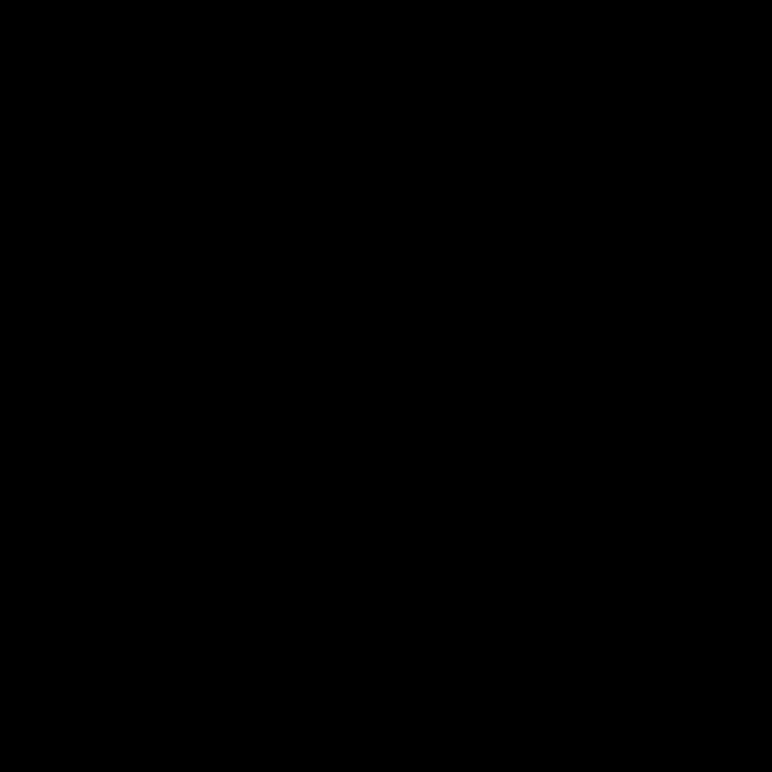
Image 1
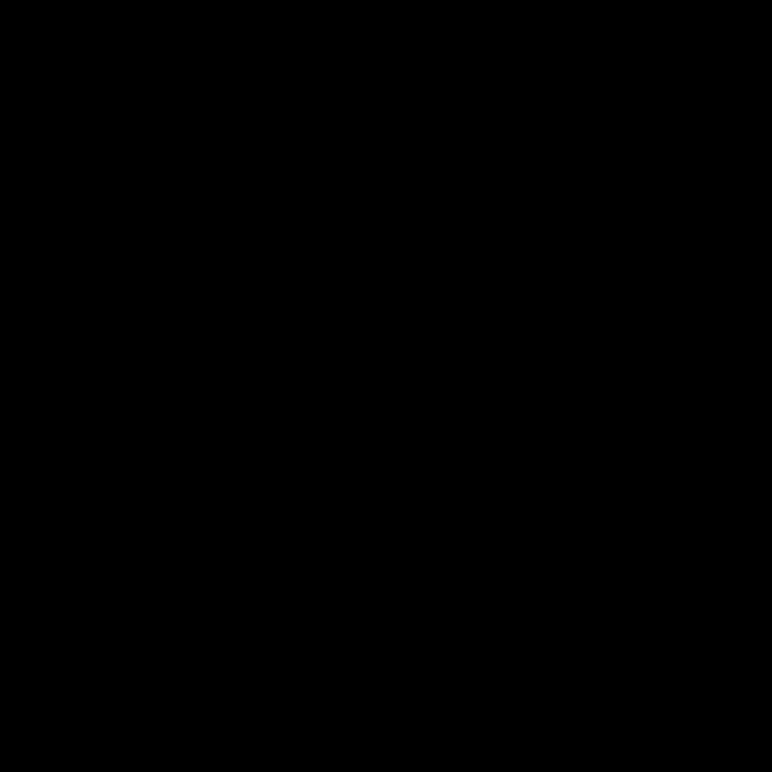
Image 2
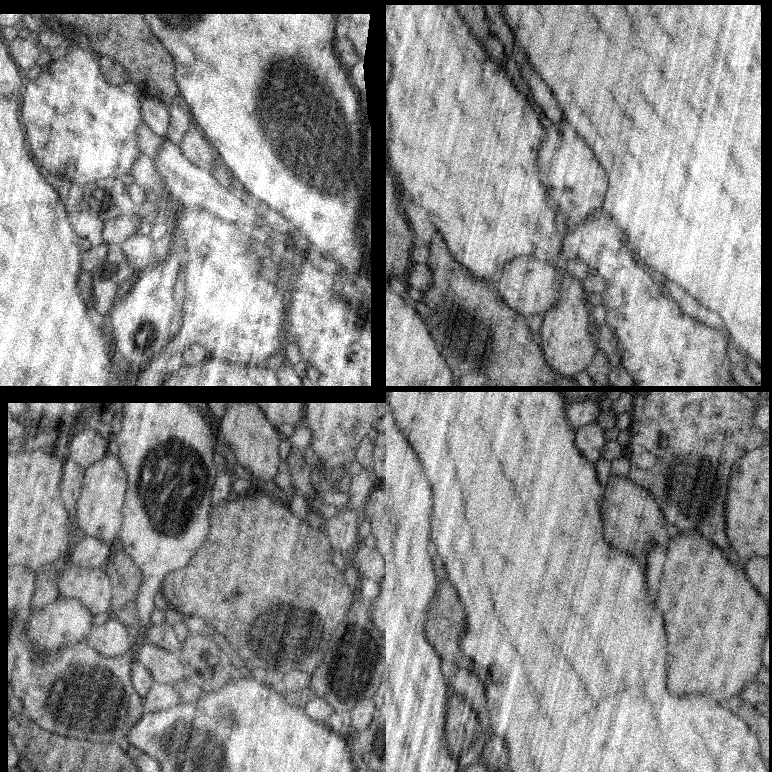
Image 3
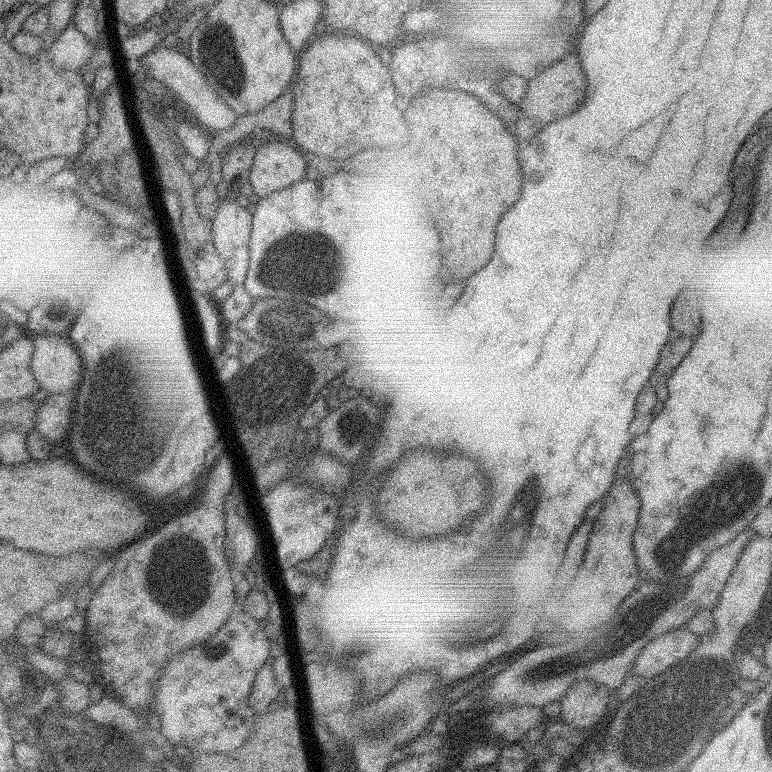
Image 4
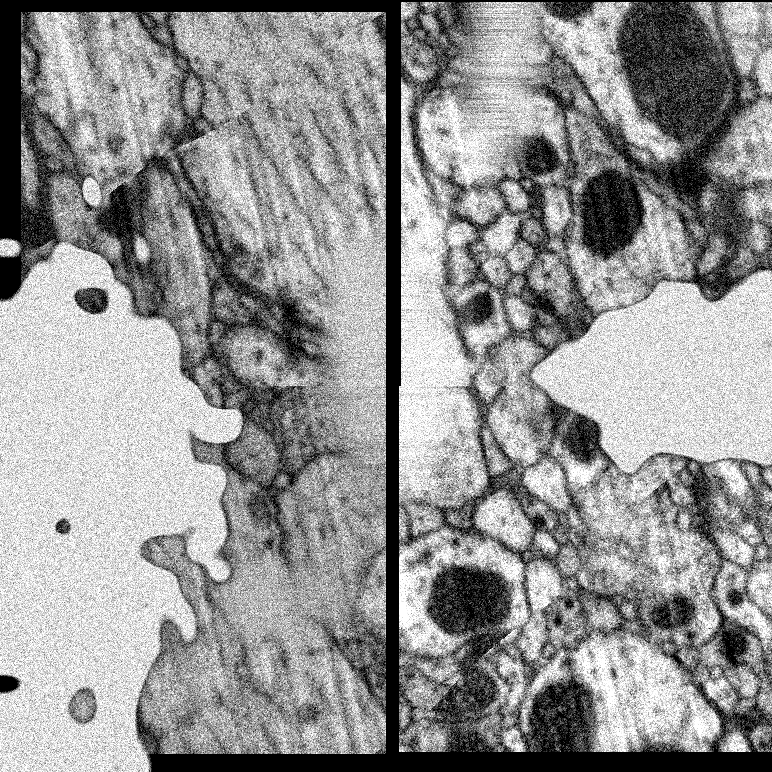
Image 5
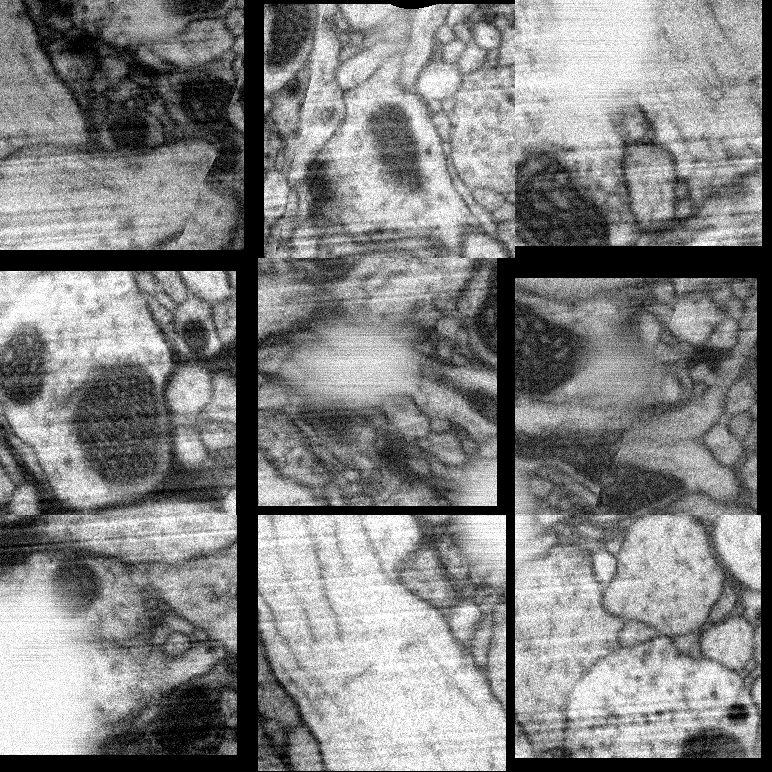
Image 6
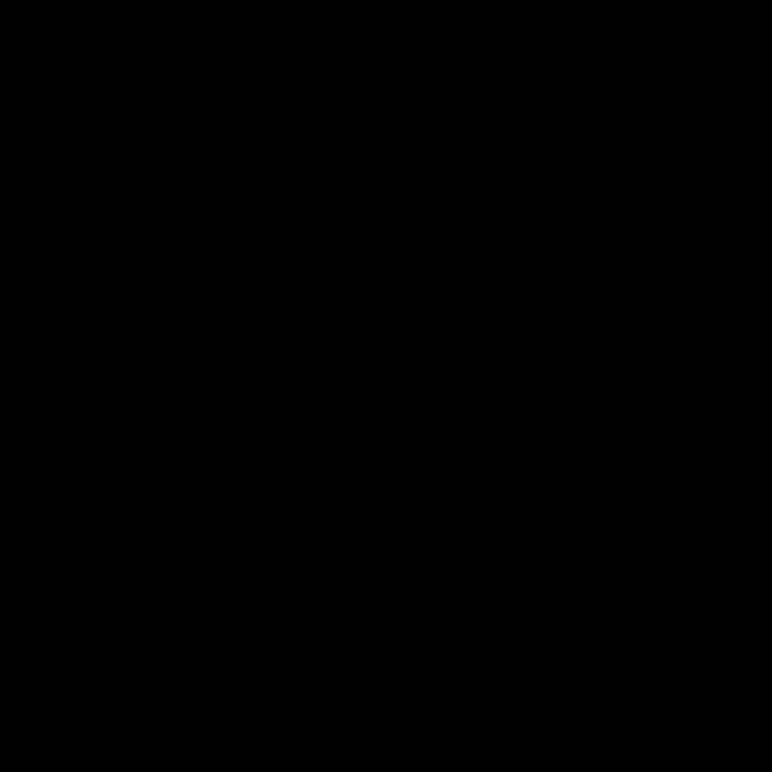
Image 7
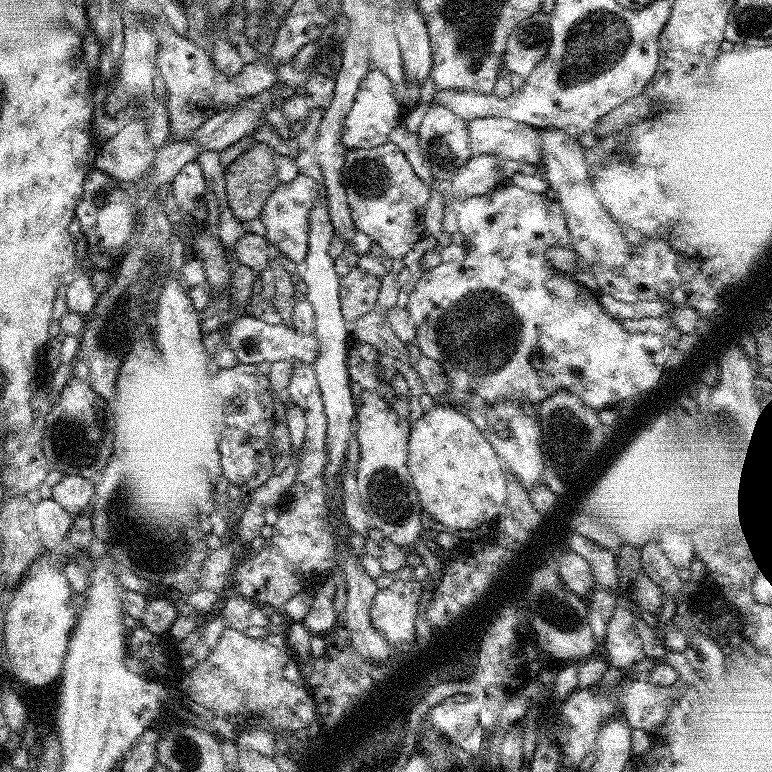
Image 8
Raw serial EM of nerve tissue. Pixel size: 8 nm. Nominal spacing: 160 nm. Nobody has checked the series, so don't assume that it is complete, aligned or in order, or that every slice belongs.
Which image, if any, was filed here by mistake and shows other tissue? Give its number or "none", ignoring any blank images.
8

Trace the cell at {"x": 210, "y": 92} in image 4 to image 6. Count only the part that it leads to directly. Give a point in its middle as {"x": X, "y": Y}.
{"x": 354, "y": 70}

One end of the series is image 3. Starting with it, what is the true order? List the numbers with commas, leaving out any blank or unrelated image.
3, 5, 4, 6

